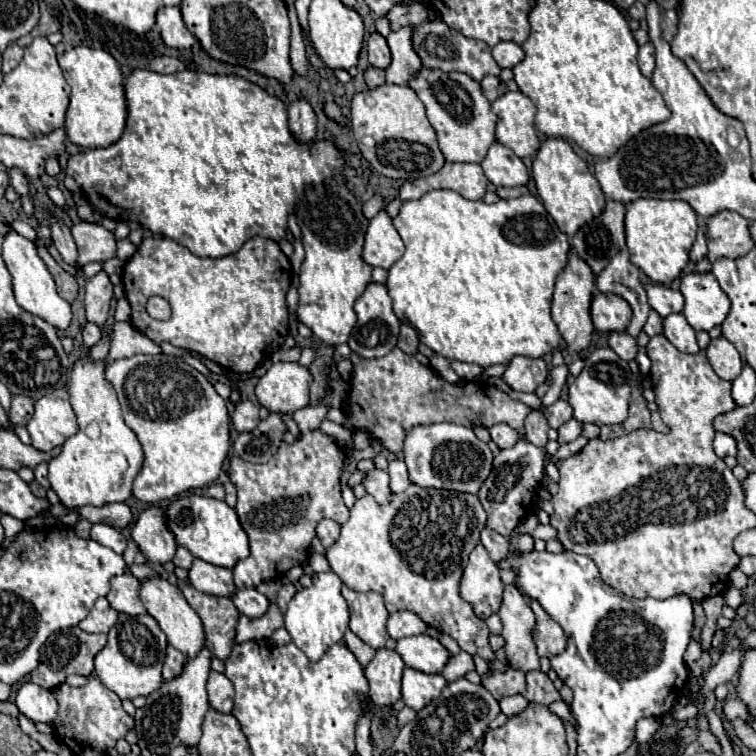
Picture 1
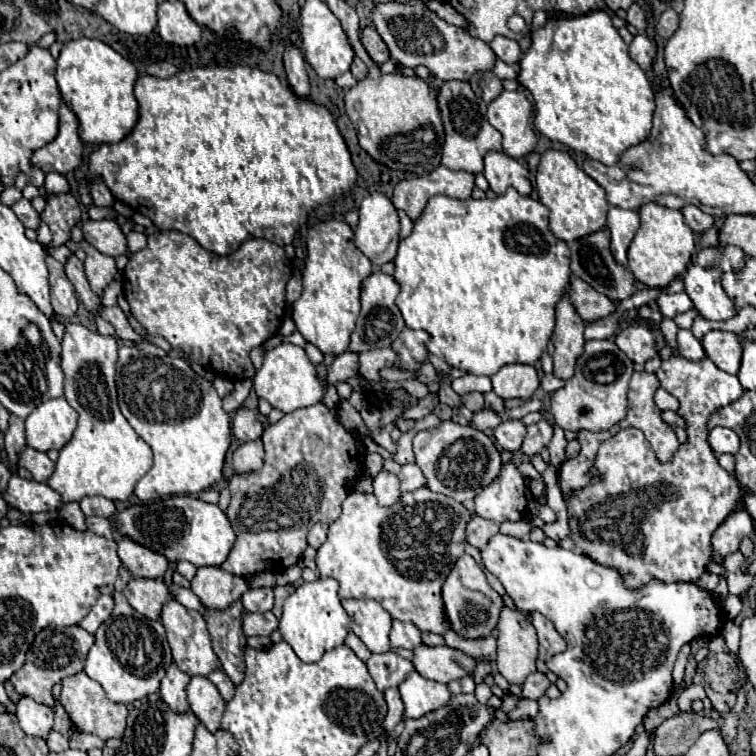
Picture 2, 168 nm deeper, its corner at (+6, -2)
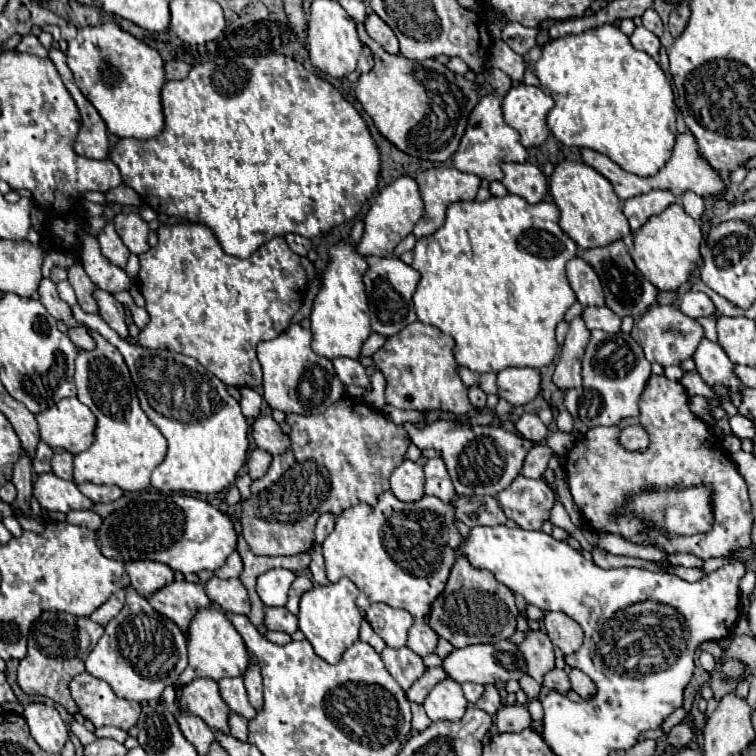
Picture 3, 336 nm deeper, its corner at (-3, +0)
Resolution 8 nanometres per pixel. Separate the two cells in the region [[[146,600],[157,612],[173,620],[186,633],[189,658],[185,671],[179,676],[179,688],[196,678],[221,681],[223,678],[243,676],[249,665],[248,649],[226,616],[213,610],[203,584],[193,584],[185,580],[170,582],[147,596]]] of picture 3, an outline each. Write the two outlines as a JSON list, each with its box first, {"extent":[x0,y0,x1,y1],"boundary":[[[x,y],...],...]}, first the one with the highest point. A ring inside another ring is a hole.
[{"extent":[146,580,212,632],"boundary":[[[185,580],[170,582],[147,596],[146,600],[157,612],[173,620],[184,632],[187,630],[194,612],[200,608],[212,607],[211,600],[205,593],[204,585],[193,584]]]},{"extent":[179,607,249,688],"boundary":[[[213,607],[200,608],[194,612],[185,633],[189,658],[185,671],[179,676],[179,688],[196,678],[221,681],[228,677],[242,677],[246,672],[249,665],[248,649],[241,635],[221,612],[214,611]]]}]

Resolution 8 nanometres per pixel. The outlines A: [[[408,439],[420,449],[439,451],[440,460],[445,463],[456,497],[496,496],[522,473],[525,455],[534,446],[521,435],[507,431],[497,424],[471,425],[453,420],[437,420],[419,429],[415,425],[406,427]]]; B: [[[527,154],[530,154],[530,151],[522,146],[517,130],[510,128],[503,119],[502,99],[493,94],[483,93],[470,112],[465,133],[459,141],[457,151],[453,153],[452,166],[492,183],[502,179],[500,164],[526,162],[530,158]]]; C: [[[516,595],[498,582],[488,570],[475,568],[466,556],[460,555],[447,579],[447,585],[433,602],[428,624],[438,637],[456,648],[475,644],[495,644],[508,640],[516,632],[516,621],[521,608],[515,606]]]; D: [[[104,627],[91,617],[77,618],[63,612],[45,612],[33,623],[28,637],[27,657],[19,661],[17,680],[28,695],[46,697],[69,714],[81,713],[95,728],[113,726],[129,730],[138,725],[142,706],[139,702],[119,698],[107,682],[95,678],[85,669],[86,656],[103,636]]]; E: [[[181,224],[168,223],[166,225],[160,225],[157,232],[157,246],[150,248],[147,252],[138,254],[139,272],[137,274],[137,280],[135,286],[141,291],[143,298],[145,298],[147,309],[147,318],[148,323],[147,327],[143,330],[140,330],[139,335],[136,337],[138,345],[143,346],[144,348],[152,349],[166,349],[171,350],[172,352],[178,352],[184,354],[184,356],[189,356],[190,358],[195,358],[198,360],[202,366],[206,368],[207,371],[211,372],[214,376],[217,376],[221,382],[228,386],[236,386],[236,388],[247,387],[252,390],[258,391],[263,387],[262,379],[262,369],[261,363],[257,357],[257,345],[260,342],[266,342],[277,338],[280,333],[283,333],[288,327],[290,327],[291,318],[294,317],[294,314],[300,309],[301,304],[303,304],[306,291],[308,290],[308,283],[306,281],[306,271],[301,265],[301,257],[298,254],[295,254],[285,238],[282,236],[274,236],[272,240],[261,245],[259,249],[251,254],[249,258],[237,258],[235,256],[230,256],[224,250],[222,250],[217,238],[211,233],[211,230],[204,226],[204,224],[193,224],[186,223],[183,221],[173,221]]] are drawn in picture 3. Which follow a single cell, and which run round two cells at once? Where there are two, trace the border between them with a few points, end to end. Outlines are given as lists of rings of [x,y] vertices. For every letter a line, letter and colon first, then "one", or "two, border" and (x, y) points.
A: one
B: one
C: one
D: two, border (85, 672), (83, 671), (75, 675), (68, 683), (70, 696), (75, 702), (78, 712)
E: one

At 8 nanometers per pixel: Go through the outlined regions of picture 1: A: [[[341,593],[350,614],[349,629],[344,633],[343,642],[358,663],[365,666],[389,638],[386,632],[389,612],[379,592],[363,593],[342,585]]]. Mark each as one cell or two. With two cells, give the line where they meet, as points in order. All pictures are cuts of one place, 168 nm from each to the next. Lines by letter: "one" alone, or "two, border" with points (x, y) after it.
A: two, border (349, 629), (362, 639), (375, 650)

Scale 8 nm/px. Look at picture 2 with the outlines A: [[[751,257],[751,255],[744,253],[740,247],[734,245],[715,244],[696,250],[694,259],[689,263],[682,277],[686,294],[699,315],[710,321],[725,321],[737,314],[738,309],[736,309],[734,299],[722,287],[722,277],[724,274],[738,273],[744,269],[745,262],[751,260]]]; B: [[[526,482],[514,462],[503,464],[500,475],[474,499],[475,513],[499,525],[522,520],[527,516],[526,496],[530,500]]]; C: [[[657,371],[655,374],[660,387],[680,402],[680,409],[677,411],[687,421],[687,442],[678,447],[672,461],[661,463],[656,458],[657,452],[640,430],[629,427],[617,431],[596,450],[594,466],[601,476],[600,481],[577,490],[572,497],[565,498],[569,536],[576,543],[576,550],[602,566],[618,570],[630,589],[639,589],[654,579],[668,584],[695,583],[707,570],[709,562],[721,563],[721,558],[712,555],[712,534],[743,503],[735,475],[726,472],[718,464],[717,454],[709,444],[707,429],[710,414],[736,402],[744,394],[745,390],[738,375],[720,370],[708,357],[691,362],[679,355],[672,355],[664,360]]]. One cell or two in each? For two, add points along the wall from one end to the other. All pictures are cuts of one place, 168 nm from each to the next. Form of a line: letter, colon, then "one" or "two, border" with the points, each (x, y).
A: one
B: one
C: one

